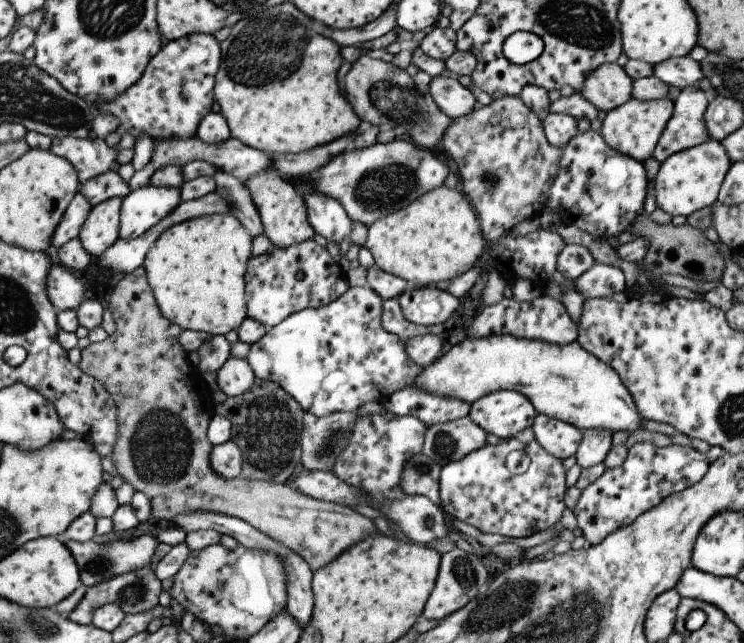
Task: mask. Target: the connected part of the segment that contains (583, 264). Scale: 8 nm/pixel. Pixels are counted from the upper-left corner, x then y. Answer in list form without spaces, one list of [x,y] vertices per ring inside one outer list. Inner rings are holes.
[[[565,243],[556,258],[556,270],[574,281],[580,274],[593,266],[594,260],[584,244]]]

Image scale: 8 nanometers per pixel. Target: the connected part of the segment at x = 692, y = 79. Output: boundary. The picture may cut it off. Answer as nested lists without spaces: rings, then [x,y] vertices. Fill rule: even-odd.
[[[688,55],[673,57],[652,68],[652,76],[658,78],[667,86],[677,86],[679,89],[693,87],[704,76],[700,64]]]

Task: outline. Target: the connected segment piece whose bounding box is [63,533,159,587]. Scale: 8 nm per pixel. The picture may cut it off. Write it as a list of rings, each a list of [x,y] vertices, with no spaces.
[[[146,533],[133,537],[130,540],[113,540],[112,544],[107,541],[95,543],[93,540],[86,540],[82,543],[65,541],[63,544],[76,562],[80,572],[80,582],[86,587],[92,587],[101,581],[105,582],[110,578],[130,573],[133,570],[139,570],[145,565],[149,566],[149,560],[151,560],[153,550],[155,550],[158,543],[156,536]]]

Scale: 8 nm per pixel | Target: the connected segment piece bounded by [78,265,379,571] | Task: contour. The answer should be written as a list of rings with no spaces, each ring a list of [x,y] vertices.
[[[142,265],[124,274],[124,278],[117,282],[109,296],[108,310],[114,320],[114,332],[103,341],[89,343],[82,348],[78,367],[102,384],[116,406],[118,437],[110,460],[116,475],[150,500],[150,514],[153,518],[171,521],[178,514],[195,511],[237,517],[283,546],[288,546],[312,571],[324,567],[368,535],[379,533],[370,518],[347,506],[309,498],[287,484],[248,481],[240,476],[227,480],[217,476],[209,466],[208,456],[212,444],[206,437],[206,428],[214,414],[215,404],[199,370],[186,359],[186,352],[179,344],[178,336],[182,328],[166,319],[157,308]]]

